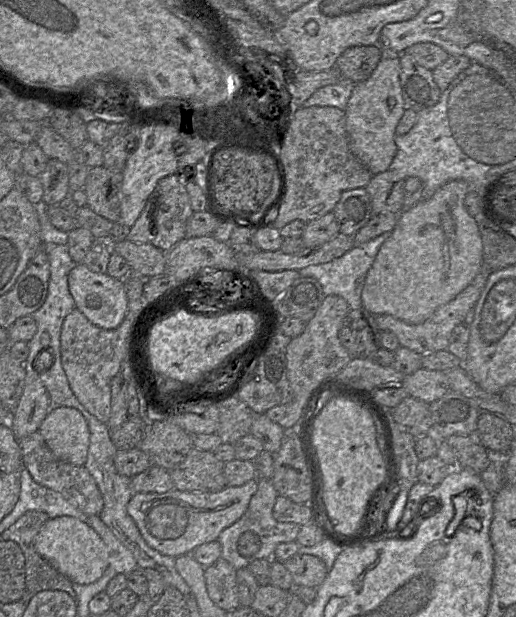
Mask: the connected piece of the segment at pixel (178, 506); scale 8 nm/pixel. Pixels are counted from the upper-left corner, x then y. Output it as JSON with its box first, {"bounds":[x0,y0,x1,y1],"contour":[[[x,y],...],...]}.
{"bounds":[127,479,258,558],"contour":[[[252,479],[241,486],[227,485],[214,492],[179,491],[175,488],[165,493],[136,492],[127,505],[127,512],[151,548],[177,558],[190,555],[204,543],[216,541],[224,529],[245,513],[257,487],[258,479]]]}

